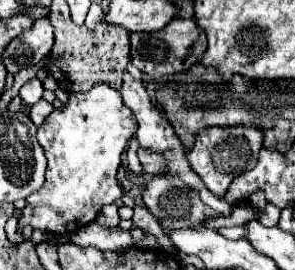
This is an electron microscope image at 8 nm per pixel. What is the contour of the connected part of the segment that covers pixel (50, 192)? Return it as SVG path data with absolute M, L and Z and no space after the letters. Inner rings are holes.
M96 84L86 94L72 92L68 104L54 110L38 128L38 142L48 158L46 184L44 190L28 196L28 206L18 222L20 228L30 224L44 232L70 234L92 222L102 206L120 200L124 190L116 180L116 172L136 126L132 110L122 104L120 92L110 84Z

